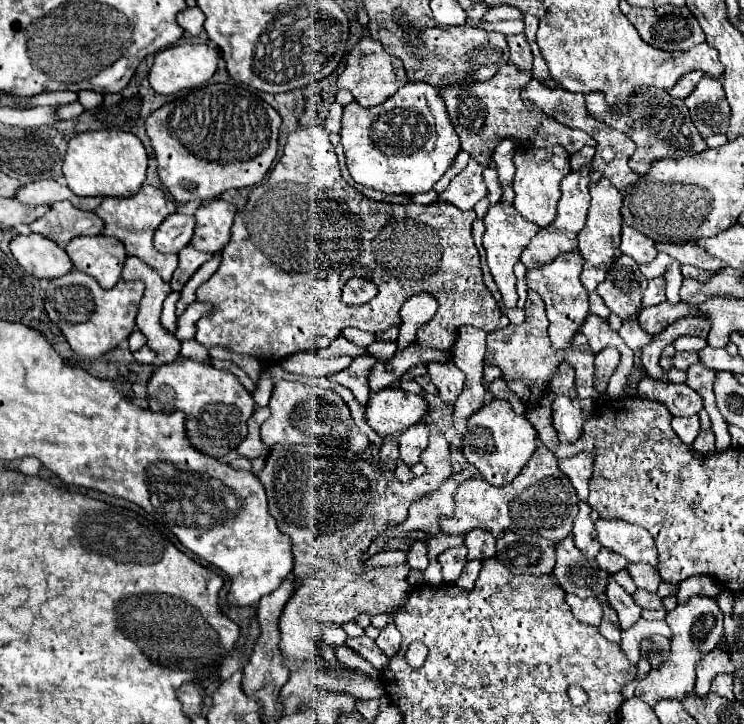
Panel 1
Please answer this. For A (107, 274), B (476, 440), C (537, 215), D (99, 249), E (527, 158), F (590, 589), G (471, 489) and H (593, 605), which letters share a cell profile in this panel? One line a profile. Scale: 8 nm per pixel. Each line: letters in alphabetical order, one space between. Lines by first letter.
A D
B
C E
F
G
H

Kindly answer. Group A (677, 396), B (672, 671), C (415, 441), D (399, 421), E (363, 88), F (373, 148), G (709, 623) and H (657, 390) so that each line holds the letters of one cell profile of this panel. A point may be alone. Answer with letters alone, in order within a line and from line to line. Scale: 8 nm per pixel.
A H
B G
C
D
E
F

